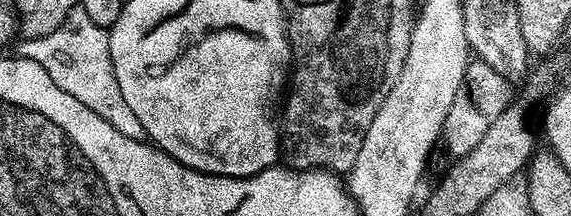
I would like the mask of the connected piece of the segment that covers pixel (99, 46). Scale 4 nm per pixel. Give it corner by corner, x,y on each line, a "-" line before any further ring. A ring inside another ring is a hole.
68,20
60,30
55,30
44,38
28,38
20,41
18,57
37,60
45,72
49,72
49,80
61,88
61,92
69,92
76,100
81,100
85,108
93,108
101,120
113,124
121,136
138,142
148,141
145,128
141,128
141,120
133,116
129,104
125,104
125,96
121,96
121,87
117,85
117,76
113,72
113,60
109,52
110,33
106,29
94,26
86,20

